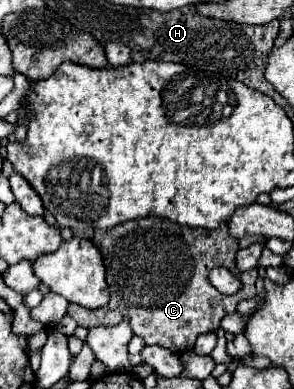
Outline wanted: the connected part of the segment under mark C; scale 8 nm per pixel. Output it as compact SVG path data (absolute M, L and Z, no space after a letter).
M146 217L120 223L110 231L96 229L92 243L102 253L112 297L106 307L96 311L68 305L68 315L88 329L118 325L128 317L134 335L142 337L146 345L160 345L172 353L184 353L194 347L198 335L216 331L222 317L236 311L238 301L256 297L256 269L240 273L244 287L236 295L222 295L208 281L208 273L214 267L226 267L238 275L234 263L238 241L230 239L226 223L214 231L202 231L162 217Z

